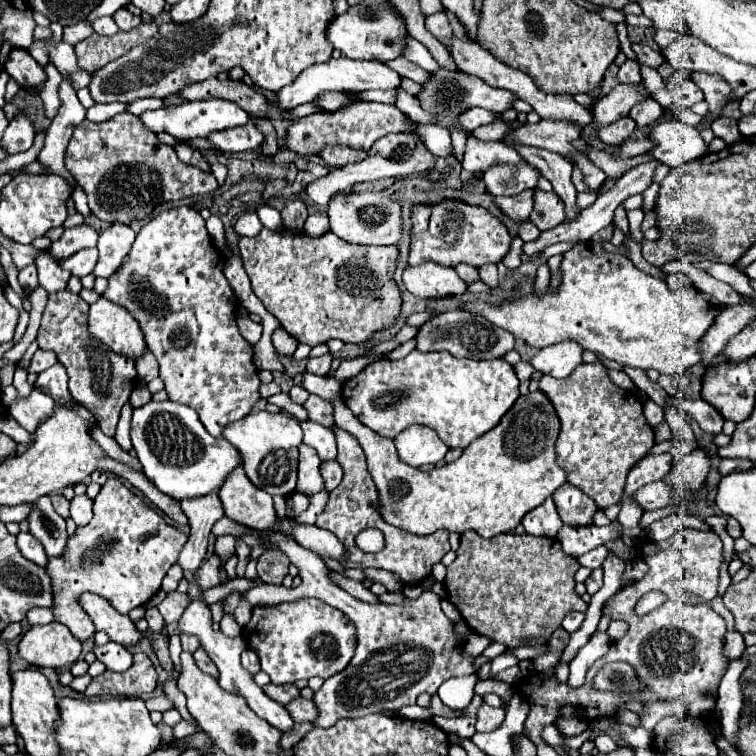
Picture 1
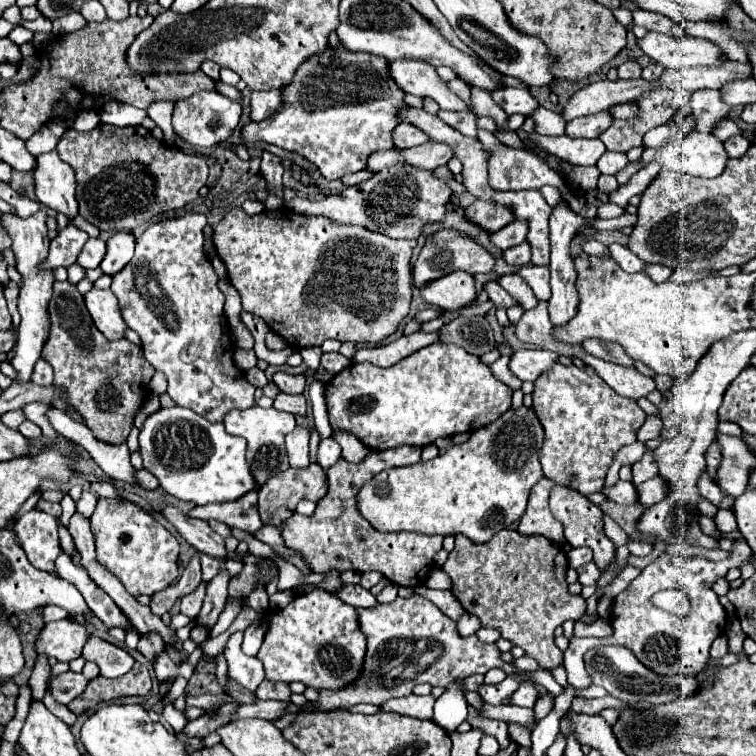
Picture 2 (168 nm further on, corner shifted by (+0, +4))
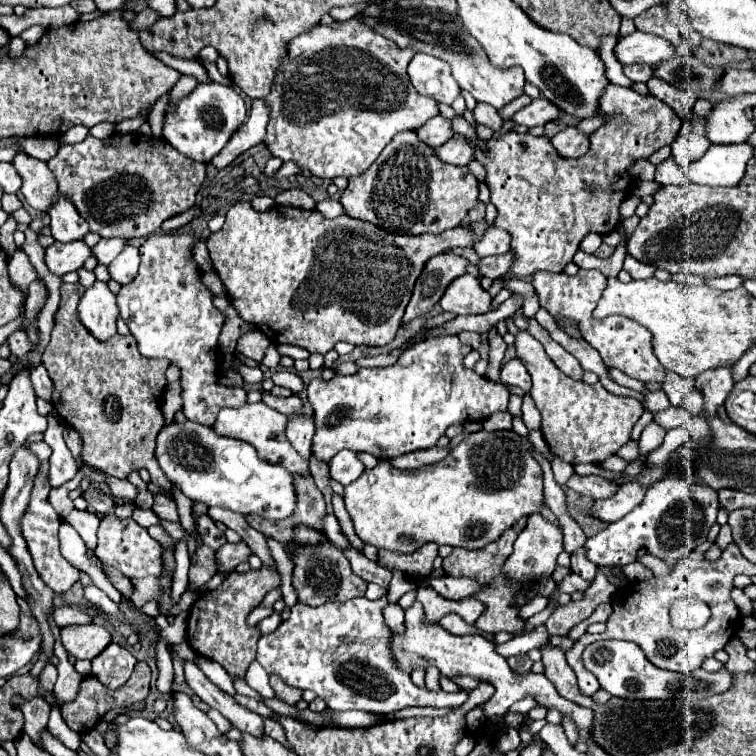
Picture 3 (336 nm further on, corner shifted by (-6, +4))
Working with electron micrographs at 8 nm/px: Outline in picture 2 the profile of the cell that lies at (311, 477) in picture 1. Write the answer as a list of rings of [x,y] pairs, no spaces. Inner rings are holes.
[[[296,427],[292,433],[286,435],[286,451],[288,451],[288,459],[290,459],[290,467],[302,469],[306,467],[308,461],[308,441],[310,441],[310,433],[304,427]]]

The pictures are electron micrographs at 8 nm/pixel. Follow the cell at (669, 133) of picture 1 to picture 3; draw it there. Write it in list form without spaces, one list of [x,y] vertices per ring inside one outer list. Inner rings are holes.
[[[710,145],[708,151],[684,169],[684,175],[698,183],[710,187],[732,187],[744,175],[746,163],[752,157],[754,147],[742,145]]]

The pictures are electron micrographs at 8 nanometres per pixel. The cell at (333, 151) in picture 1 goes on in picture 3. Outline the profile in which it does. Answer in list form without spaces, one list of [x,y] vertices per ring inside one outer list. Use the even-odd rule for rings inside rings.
[[[350,19],[350,21],[342,21],[342,23],[334,23],[334,25],[318,25],[314,27],[312,31],[308,33],[302,33],[300,37],[294,37],[290,43],[288,43],[288,57],[286,61],[280,65],[278,73],[276,73],[276,79],[274,79],[274,85],[272,85],[272,91],[270,95],[266,97],[266,101],[272,103],[272,121],[268,123],[268,133],[266,133],[266,139],[264,143],[268,145],[270,153],[280,157],[282,161],[294,161],[298,163],[302,169],[310,171],[312,175],[316,177],[322,177],[322,179],[334,179],[334,177],[356,177],[360,173],[364,173],[374,161],[376,157],[380,155],[380,151],[392,141],[392,137],[396,133],[402,133],[402,131],[414,131],[418,129],[420,125],[424,125],[428,119],[432,119],[434,115],[438,115],[438,107],[436,107],[436,101],[420,95],[410,79],[408,79],[408,73],[406,73],[406,67],[410,63],[410,59],[414,57],[412,53],[414,49],[400,49],[396,47],[390,39],[378,35],[376,31],[372,31],[370,27],[366,27],[364,23],[356,21],[356,19]]]

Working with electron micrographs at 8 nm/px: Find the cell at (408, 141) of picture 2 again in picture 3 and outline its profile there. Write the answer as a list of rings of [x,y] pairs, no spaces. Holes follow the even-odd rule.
[[[442,115],[432,117],[430,121],[426,121],[420,129],[416,129],[416,135],[420,137],[420,141],[428,143],[430,147],[438,147],[444,145],[450,137],[452,137],[452,127],[448,123],[448,119],[444,119]]]

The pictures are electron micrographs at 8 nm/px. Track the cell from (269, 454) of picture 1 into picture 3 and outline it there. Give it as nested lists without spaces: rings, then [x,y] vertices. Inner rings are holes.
[[[246,403],[238,409],[220,409],[218,413],[218,419],[214,423],[214,429],[216,433],[224,435],[224,437],[234,437],[234,439],[242,439],[250,445],[256,447],[258,451],[258,457],[264,459],[264,461],[272,461],[272,463],[278,463],[278,465],[284,465],[290,473],[306,473],[308,471],[308,461],[304,461],[294,449],[292,445],[288,443],[286,435],[284,435],[284,429],[286,429],[286,423],[288,423],[288,417],[264,403]]]

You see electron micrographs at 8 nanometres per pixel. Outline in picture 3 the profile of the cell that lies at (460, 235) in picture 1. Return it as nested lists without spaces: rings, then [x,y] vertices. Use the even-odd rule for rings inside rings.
[[[442,253],[432,257],[424,269],[420,279],[416,281],[412,299],[406,307],[404,313],[404,323],[428,313],[444,295],[448,283],[452,279],[456,279],[458,275],[464,275],[468,267],[468,259],[464,259],[462,255],[452,255],[452,253]]]

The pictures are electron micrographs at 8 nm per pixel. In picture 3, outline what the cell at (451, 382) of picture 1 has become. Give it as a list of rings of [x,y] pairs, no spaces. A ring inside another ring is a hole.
[[[434,337],[428,341],[420,341],[418,345],[402,353],[398,361],[390,367],[358,369],[354,375],[336,375],[330,381],[324,381],[322,377],[312,379],[306,387],[308,401],[314,407],[316,423],[312,453],[322,461],[330,461],[340,449],[366,451],[378,459],[392,459],[410,451],[434,447],[450,425],[466,421],[484,421],[496,411],[506,411],[510,399],[510,391],[506,389],[506,385],[490,381],[488,377],[482,377],[462,365],[462,359],[471,350],[472,348],[464,345],[458,337]]]

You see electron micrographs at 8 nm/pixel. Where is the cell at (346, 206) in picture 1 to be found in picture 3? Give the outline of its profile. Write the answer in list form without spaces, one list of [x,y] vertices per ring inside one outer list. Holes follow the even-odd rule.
[[[414,131],[398,133],[368,171],[350,179],[340,197],[346,215],[400,235],[442,233],[452,229],[462,223],[476,201],[478,179],[468,167],[442,163],[436,159],[434,149],[424,145]]]

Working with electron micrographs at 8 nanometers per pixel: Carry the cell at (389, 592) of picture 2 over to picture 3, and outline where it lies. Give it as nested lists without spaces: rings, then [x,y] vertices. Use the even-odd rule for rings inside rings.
[[[387,593],[375,601],[360,597],[346,603],[330,601],[320,607],[296,603],[290,617],[282,621],[274,633],[260,637],[256,659],[268,675],[278,675],[290,687],[314,691],[330,709],[336,711],[360,709],[388,715],[408,705],[464,705],[470,691],[434,693],[430,689],[420,689],[410,681],[408,673],[396,669],[388,651],[390,629],[382,617],[382,609],[388,604]]]

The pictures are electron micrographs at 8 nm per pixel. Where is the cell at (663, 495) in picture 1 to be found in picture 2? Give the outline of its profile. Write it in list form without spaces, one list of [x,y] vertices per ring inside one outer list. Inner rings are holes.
[[[618,481],[616,485],[612,487],[602,487],[600,491],[606,499],[614,501],[614,503],[620,503],[620,505],[634,505],[638,501],[638,493],[636,493],[636,485],[634,483],[624,483],[624,481]]]

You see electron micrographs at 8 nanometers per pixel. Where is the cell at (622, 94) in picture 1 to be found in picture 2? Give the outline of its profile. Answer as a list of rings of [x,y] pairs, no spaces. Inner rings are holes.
[[[602,111],[602,113],[594,113],[594,115],[586,115],[586,117],[576,117],[570,123],[566,123],[566,135],[568,137],[584,137],[584,139],[594,139],[598,135],[602,135],[608,127],[610,127],[610,113]]]

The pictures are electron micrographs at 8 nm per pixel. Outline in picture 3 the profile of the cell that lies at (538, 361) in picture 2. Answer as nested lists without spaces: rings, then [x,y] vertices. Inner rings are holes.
[[[514,357],[502,365],[502,383],[516,385],[516,387],[528,391],[532,387],[530,381],[532,379],[528,377],[528,369],[524,369],[524,363],[518,357]]]

